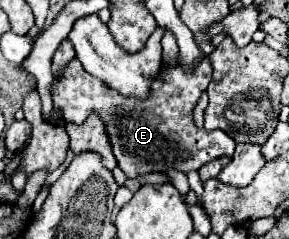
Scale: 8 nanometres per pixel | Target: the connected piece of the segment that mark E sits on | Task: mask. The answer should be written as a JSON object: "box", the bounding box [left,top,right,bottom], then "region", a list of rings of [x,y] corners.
{"box":[51,56,235,178],"region":[[[207,56],[189,72],[179,62],[161,68],[153,80],[149,100],[137,102],[131,96],[113,92],[105,82],[87,74],[81,62],[73,58],[63,70],[63,78],[51,90],[53,106],[61,112],[63,120],[71,124],[83,124],[91,114],[99,114],[111,140],[115,160],[127,178],[169,170],[187,174],[215,158],[233,156],[235,152],[235,142],[223,130],[207,132],[193,122],[193,108],[211,82],[211,72],[213,68]]]}

